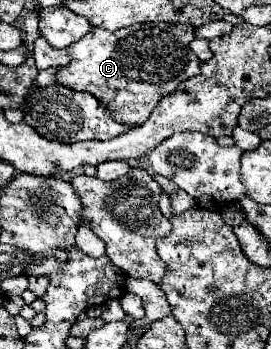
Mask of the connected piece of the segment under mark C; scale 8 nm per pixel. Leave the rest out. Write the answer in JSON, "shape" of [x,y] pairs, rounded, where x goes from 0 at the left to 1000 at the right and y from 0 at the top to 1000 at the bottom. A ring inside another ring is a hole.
{"shape":[[[661,63],[491,69],[432,92],[343,80],[247,138],[262,178],[210,201],[203,229],[240,252],[343,269],[365,298],[387,304],[402,338],[476,367],[506,367],[550,338],[601,275],[727,212],[734,172],[697,138],[712,109],[712,74]]]}

